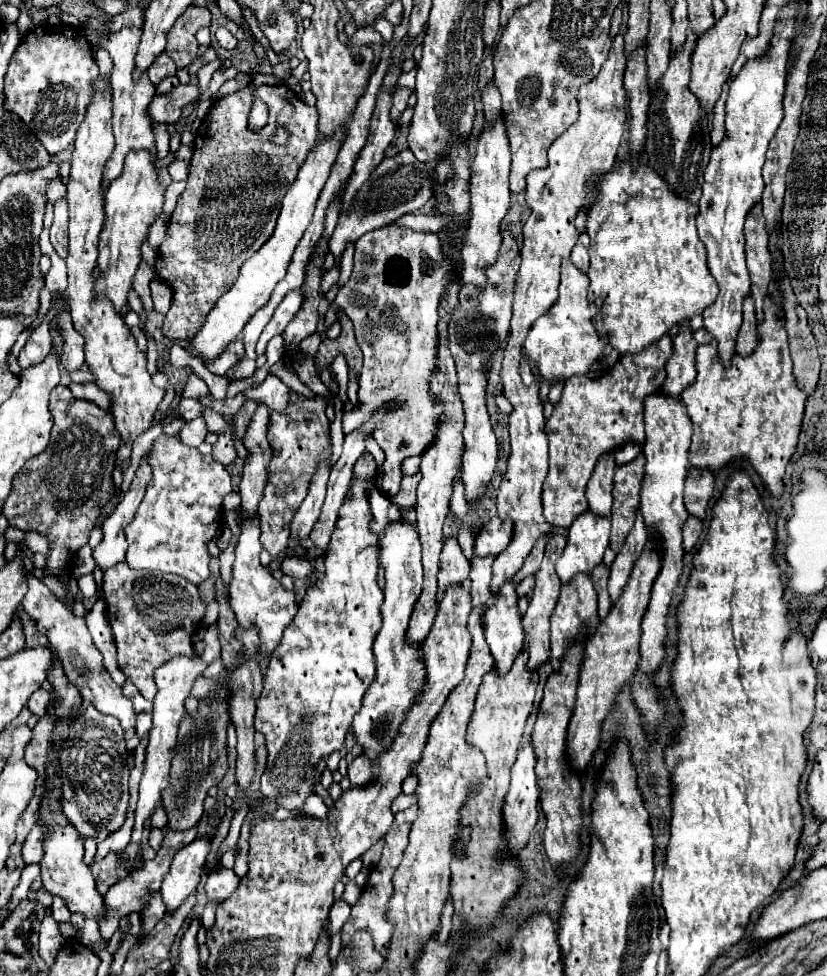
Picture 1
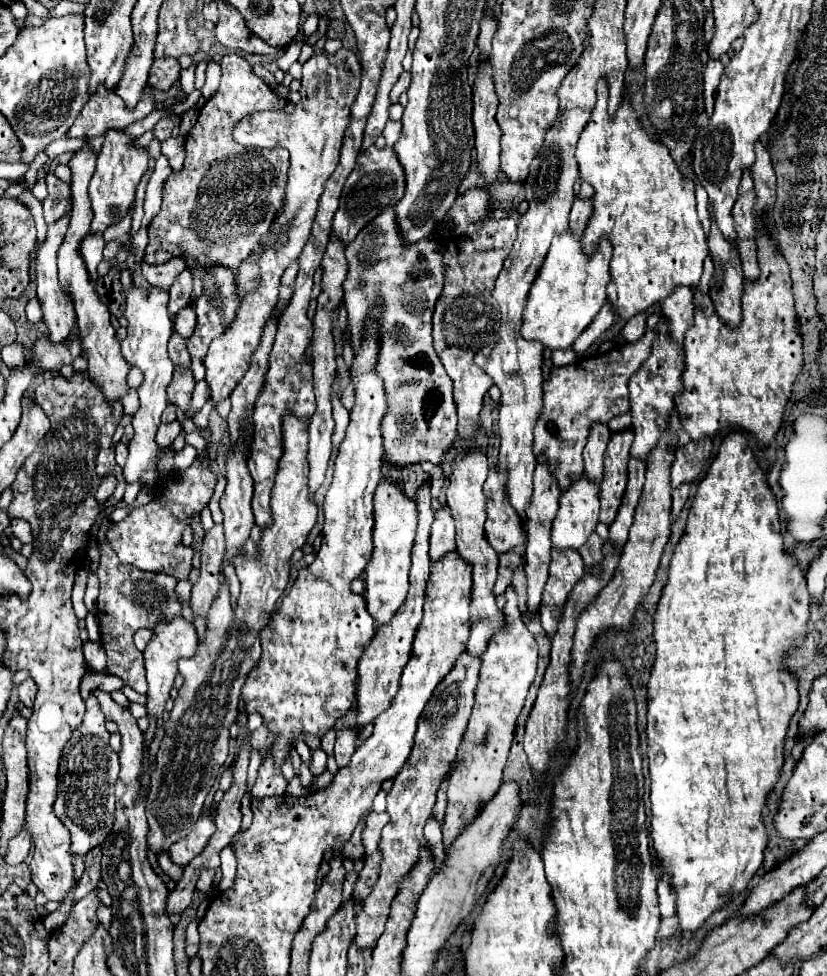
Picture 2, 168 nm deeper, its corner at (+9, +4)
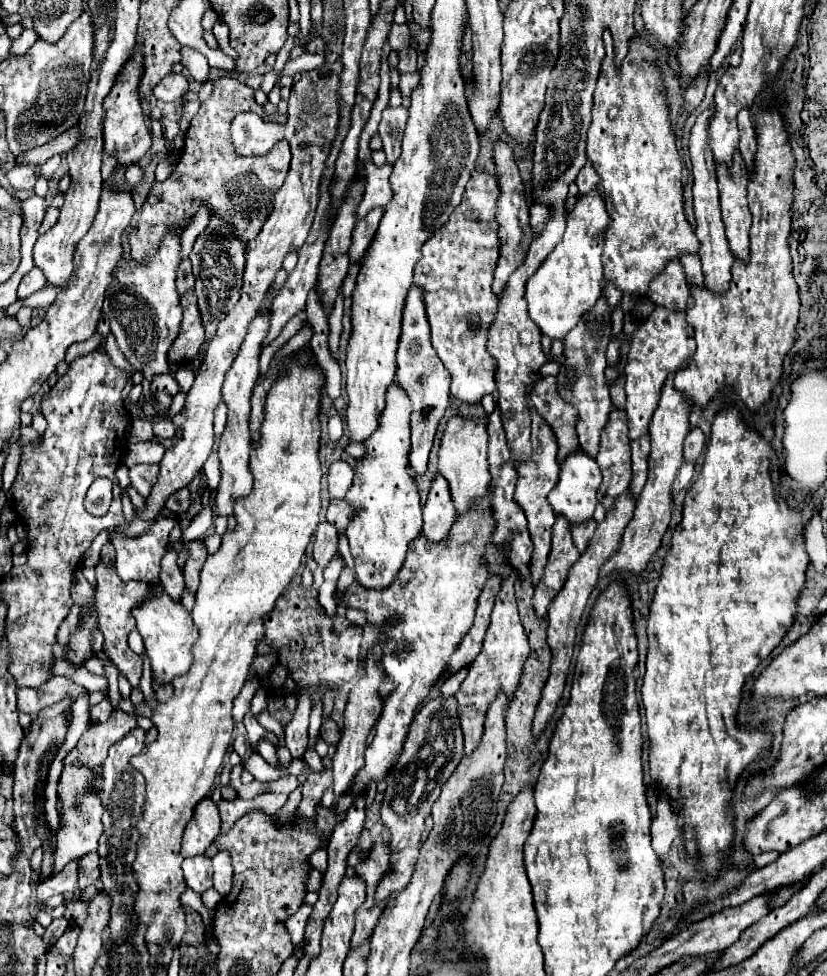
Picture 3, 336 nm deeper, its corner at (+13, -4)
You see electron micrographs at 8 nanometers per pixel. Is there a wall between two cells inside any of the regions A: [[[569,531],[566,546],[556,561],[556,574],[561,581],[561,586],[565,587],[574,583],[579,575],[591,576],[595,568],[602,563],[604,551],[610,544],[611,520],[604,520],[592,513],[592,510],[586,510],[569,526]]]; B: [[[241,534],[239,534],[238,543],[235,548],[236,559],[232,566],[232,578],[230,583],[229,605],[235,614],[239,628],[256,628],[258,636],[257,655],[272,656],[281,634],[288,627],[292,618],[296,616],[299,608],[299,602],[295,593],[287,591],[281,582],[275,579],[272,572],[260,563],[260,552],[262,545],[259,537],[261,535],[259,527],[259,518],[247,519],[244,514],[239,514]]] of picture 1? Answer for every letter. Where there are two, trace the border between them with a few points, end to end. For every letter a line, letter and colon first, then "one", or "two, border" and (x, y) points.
A: one
B: one

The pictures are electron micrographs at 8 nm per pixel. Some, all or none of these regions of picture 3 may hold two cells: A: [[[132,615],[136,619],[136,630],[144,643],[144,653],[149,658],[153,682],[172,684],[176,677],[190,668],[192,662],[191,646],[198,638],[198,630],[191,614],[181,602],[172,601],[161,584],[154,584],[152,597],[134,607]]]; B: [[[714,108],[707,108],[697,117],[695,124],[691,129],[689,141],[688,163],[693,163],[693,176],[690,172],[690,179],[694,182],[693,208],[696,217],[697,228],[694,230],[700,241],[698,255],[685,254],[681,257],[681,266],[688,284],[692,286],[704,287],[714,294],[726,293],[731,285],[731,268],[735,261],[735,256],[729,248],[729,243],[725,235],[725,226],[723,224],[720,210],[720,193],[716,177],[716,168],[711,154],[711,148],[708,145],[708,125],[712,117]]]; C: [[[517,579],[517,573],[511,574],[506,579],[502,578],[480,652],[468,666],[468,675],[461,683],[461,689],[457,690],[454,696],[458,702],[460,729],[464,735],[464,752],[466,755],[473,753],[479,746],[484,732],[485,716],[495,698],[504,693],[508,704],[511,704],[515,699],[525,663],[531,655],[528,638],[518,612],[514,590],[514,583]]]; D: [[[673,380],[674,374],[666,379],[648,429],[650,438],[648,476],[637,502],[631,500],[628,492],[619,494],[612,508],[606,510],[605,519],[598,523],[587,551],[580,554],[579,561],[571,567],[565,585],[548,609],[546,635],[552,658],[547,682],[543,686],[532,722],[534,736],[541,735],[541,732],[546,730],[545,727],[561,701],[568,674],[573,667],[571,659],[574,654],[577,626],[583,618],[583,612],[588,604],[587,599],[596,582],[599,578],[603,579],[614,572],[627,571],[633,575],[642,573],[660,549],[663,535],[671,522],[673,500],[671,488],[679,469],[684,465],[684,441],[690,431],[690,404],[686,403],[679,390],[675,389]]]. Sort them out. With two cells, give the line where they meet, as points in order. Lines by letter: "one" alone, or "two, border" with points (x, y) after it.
A: one
B: two, border (699, 255), (701, 271), (703, 286)
C: one
D: two, border (636, 502), (632, 516), (623, 529), (618, 548), (601, 566), (598, 578)

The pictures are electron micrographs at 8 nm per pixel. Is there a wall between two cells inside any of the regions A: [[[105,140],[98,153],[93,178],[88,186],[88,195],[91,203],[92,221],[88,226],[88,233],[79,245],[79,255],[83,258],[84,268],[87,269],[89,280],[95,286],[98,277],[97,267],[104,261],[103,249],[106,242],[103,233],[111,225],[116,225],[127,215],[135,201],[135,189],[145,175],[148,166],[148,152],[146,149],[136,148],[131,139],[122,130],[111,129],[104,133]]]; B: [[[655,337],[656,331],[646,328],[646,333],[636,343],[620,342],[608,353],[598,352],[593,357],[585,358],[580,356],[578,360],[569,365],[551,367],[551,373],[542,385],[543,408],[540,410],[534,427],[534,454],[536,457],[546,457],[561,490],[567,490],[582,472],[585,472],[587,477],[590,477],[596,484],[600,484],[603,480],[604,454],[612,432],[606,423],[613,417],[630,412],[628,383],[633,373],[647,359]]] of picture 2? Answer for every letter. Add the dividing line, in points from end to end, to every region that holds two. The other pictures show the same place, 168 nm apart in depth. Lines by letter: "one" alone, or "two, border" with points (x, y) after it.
A: one
B: two, border (605, 424), (602, 421), (596, 421), (588, 428), (587, 438), (581, 451), (584, 471)

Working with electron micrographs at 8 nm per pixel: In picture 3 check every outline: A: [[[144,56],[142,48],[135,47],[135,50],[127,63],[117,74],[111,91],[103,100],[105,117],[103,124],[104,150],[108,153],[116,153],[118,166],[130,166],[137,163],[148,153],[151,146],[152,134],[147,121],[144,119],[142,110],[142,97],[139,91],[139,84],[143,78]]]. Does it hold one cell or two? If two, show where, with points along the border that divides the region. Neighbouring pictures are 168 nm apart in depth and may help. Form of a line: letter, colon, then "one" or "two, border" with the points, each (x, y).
A: one

